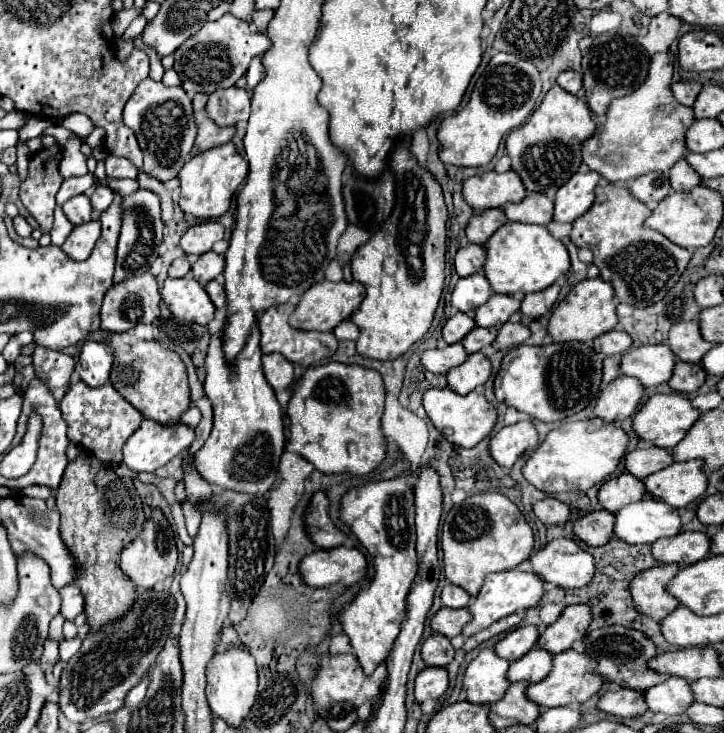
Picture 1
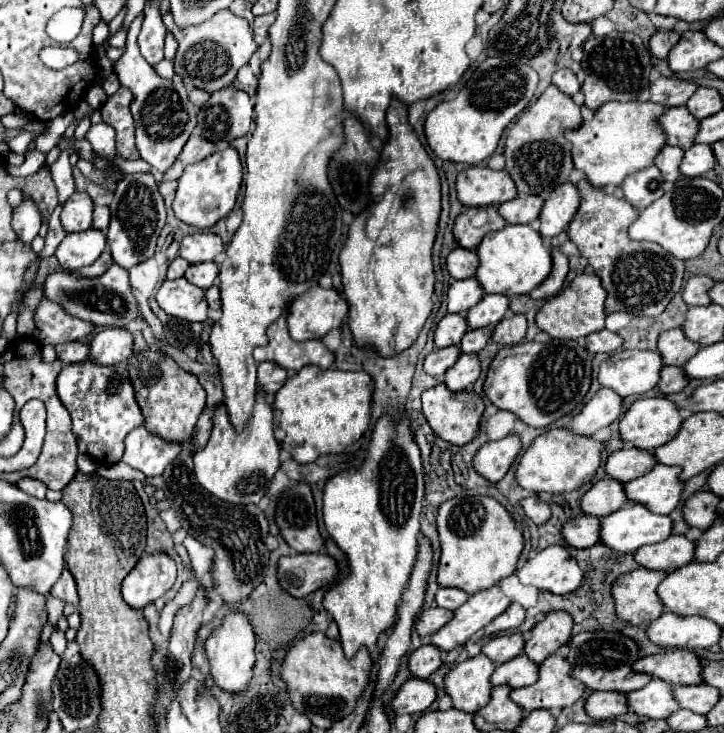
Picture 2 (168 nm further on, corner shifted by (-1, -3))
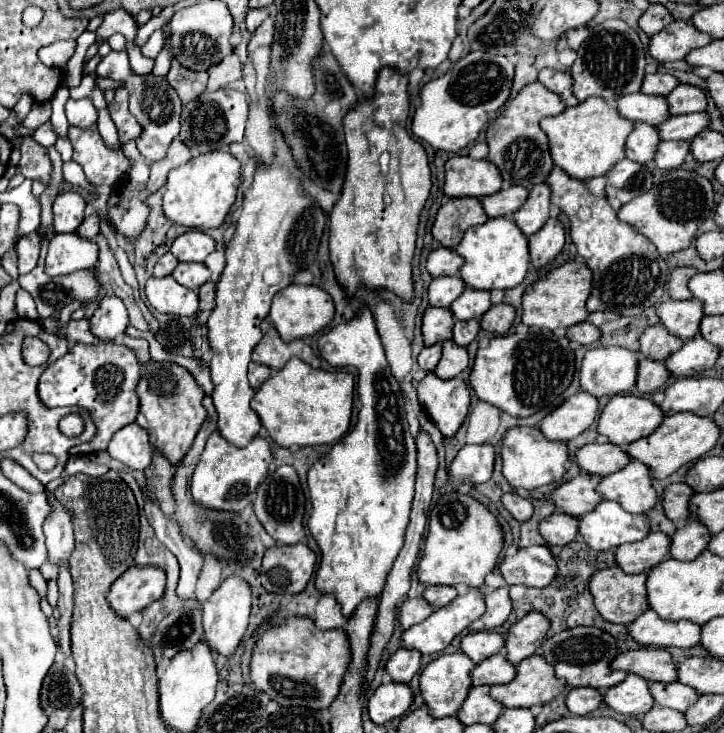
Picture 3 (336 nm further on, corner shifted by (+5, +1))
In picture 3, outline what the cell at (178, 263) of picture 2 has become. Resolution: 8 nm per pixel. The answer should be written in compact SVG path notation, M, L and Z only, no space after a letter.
M166 253L162 259L158 259L158 263L154 267L154 277L166 277L166 275L170 275L176 265L178 265L178 259L172 253Z

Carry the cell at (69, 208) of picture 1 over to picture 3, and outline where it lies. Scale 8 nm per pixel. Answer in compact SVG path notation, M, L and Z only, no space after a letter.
M62 191L60 197L54 199L54 231L56 233L72 233L84 221L86 201L76 191Z

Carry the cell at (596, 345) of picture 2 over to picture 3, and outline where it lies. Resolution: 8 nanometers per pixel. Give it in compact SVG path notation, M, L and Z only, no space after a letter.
M578 323L566 331L566 337L580 345L590 345L600 339L600 329L594 327L592 323Z

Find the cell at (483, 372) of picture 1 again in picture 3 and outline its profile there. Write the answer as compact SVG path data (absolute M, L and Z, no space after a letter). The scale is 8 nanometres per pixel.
M454 341L442 343L442 359L438 361L434 373L442 379L452 379L468 367L468 353L464 347L454 345Z

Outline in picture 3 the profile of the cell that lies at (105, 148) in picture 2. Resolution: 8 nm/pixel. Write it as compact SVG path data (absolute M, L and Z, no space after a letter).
M68 99L66 105L66 117L68 117L68 123L70 125L80 125L80 127L90 127L92 123L96 123L96 109L92 105L90 99Z

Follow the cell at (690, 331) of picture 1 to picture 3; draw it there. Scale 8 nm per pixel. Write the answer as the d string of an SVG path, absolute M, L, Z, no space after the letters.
M662 325L644 329L644 333L640 335L640 353L654 361L666 361L680 347L682 339L670 335Z

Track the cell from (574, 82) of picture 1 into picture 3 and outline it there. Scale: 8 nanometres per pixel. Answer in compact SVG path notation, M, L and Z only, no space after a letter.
M542 69L538 75L538 81L546 85L552 93L562 93L564 89L572 87L572 75L564 71L554 71L554 69Z

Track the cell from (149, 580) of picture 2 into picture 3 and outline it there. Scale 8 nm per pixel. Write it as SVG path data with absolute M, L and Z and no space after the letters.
M130 567L110 587L108 603L122 617L128 619L134 611L142 611L164 595L166 575L158 567Z

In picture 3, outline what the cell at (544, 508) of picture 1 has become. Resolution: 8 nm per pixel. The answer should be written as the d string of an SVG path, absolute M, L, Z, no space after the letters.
M514 491L502 495L502 505L504 505L504 507L510 511L510 515L512 515L516 521L520 521L520 523L528 521L528 519L532 517L532 513L534 513L532 503L530 503L528 499L516 495Z

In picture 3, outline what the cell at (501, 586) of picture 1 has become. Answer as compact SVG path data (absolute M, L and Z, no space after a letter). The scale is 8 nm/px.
M470 589L466 595L462 597L456 597L454 601L450 601L446 607L440 607L436 609L430 617L426 617L422 623L418 625L412 625L410 629L406 629L400 637L400 645L404 649L416 649L420 651L422 655L432 655L432 653L440 653L444 651L452 639L462 633L472 621L476 621L478 617L482 617L482 613L486 611L486 605L484 605L484 597L478 589Z

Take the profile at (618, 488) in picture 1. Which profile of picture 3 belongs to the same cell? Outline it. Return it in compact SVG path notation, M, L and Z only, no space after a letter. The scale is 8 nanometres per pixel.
M580 473L574 479L558 485L552 491L552 503L562 513L580 517L580 515L588 513L590 509L594 509L594 505L598 505L598 501L602 499L602 495L596 493L596 485L600 483L600 479L602 477L598 477L598 475Z

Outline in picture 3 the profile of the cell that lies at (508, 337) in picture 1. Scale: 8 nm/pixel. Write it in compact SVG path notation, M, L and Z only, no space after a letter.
M498 303L498 305L492 305L492 309L482 315L480 327L494 335L504 335L504 333L508 333L514 317L516 317L516 311L512 305Z

